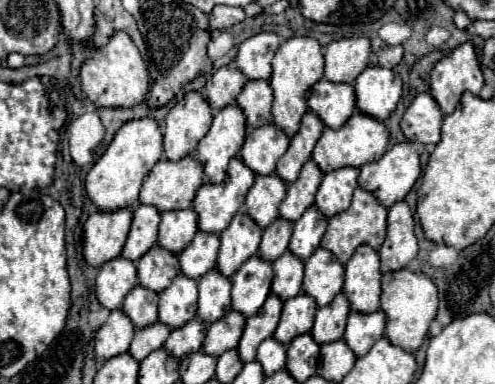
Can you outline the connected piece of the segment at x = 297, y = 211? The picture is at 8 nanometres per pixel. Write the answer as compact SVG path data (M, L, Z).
M313 160L305 162L297 182L287 186L287 196L279 206L279 216L289 220L289 222L299 220L303 216L303 212L309 206L313 206L315 192L321 184L321 178L323 178L323 174L321 174L319 166Z

